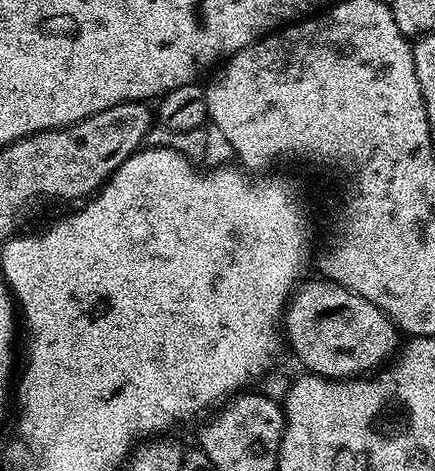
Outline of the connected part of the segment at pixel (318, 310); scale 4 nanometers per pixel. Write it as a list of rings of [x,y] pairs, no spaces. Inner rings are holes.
[[[316,278],[294,290],[283,312],[284,338],[293,346],[298,361],[305,366],[302,368],[310,375],[344,381],[386,366],[399,347],[399,332],[392,321],[354,291],[330,279]]]

